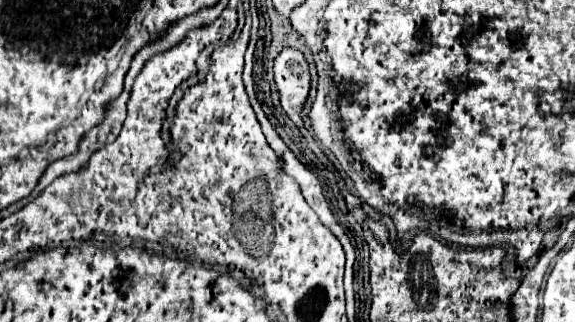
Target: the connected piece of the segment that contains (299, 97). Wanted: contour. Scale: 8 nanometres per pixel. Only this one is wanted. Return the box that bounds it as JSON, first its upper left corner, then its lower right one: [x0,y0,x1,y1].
[274,49,310,127]

